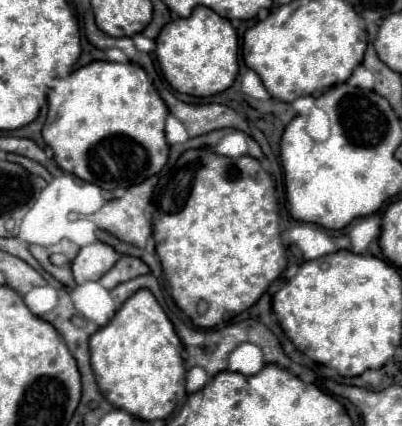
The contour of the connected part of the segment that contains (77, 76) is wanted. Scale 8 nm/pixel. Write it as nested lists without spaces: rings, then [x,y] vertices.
[[[92,61],[54,81],[54,87],[48,93],[48,117],[42,127],[42,137],[52,147],[54,161],[62,171],[72,173],[102,189],[114,191],[118,187],[138,185],[160,173],[160,169],[166,165],[170,151],[164,135],[166,117],[168,107],[160,95],[156,95],[154,85],[140,65]]]

